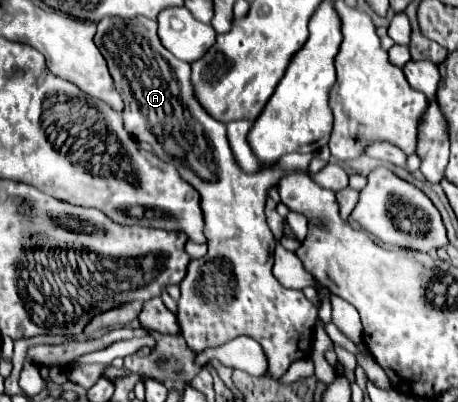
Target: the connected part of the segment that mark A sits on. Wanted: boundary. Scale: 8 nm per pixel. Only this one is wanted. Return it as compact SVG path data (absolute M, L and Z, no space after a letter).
M104 17L98 23L98 33L94 37L100 53L106 57L110 73L114 75L114 83L118 93L124 99L124 129L136 139L152 145L152 151L166 163L174 165L184 181L188 181L200 193L200 207L204 215L204 233L208 241L208 255L202 259L192 259L188 265L188 275L180 283L182 297L178 301L178 321L184 333L186 343L196 353L224 345L240 335L248 335L256 339L266 357L268 371L266 377L280 379L290 363L298 359L306 359L312 353L314 325L318 319L318 309L310 299L304 297L302 291L286 289L272 275L274 265L274 235L266 225L264 205L268 197L268 189L278 181L278 175L300 169L308 171L308 165L314 155L284 155L272 169L256 173L244 173L230 149L226 139L226 125L216 121L202 109L196 99L194 85L190 81L190 63L176 59L168 49L162 47L156 35L156 21L138 17L134 21L124 21L120 17Z

